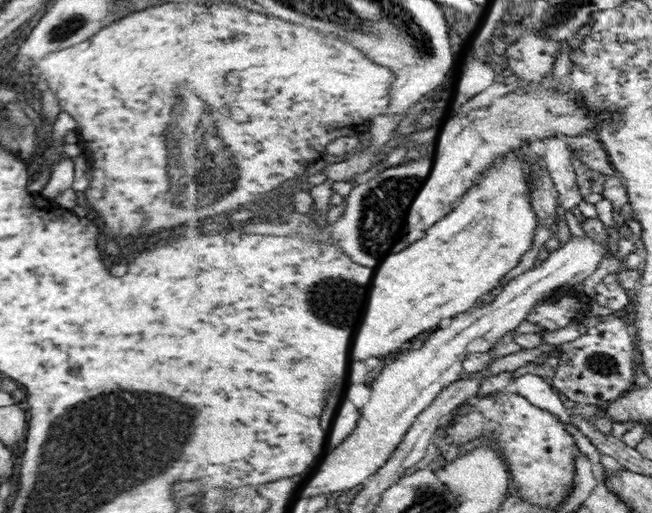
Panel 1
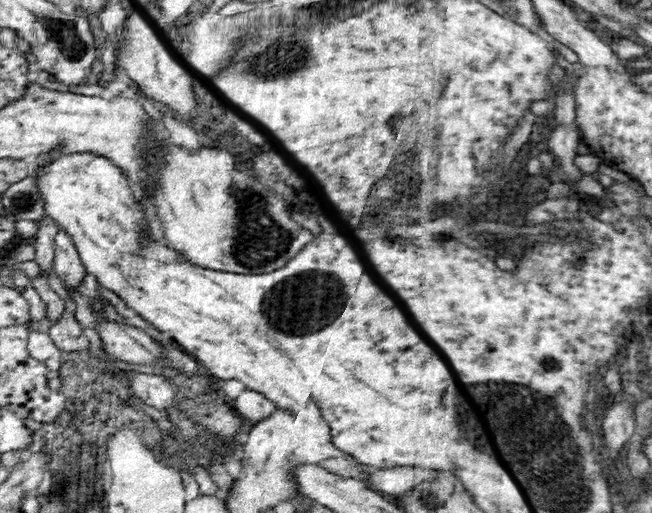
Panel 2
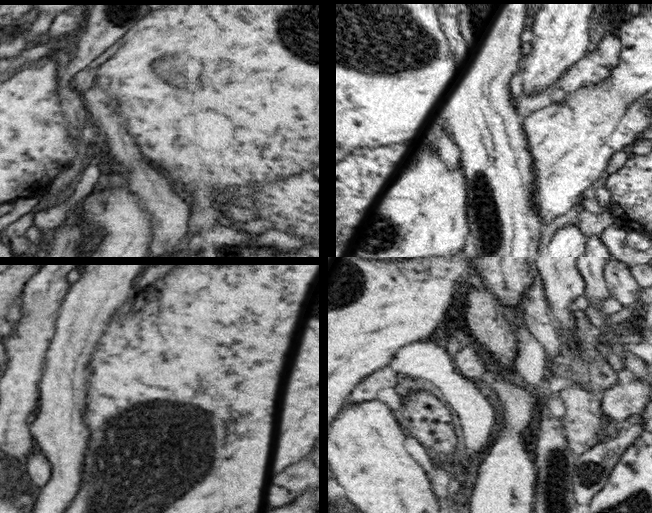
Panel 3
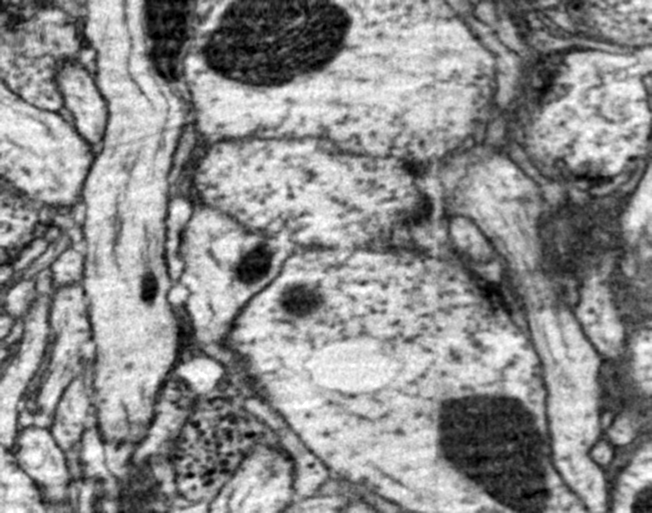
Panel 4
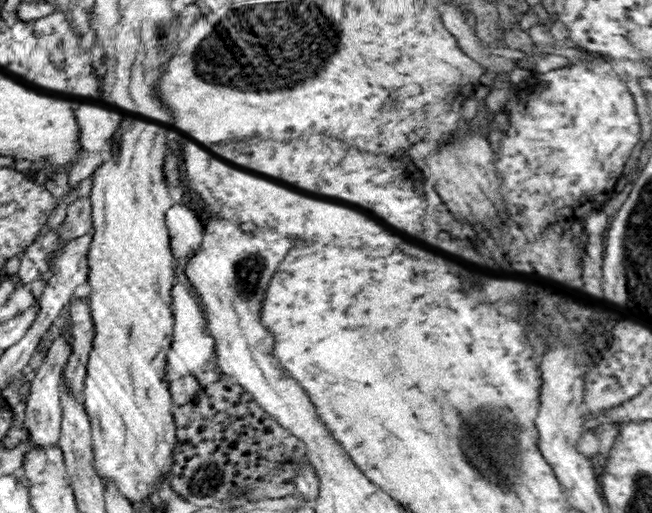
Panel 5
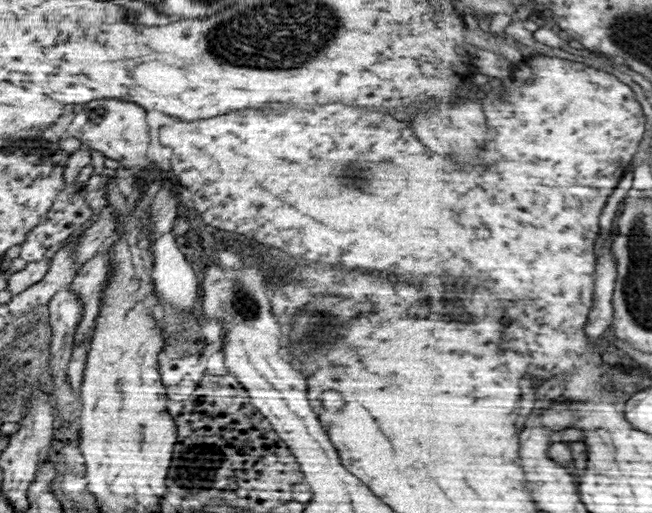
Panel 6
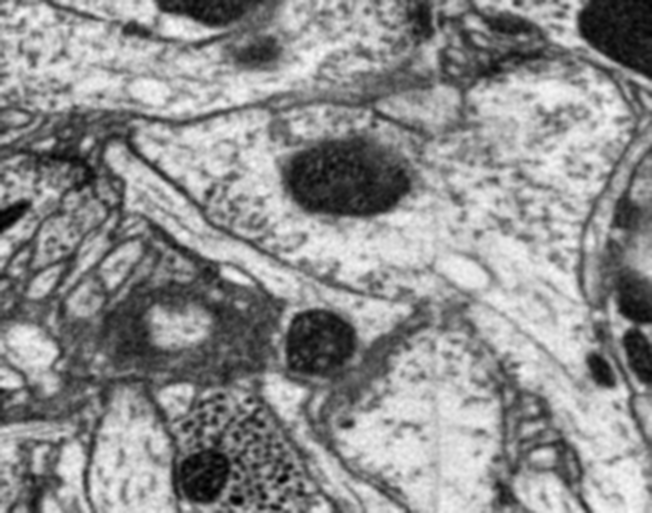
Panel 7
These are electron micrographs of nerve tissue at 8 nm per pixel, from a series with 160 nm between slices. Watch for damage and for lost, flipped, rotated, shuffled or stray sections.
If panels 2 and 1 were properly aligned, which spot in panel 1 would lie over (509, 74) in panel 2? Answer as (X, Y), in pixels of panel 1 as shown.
(112, 84)

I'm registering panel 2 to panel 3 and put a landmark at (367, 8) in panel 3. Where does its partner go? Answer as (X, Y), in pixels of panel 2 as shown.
(263, 29)

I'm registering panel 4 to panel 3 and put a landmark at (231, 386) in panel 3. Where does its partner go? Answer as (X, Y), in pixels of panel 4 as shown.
(421, 374)

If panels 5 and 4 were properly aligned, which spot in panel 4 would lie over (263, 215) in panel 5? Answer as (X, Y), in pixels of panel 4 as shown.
(258, 229)

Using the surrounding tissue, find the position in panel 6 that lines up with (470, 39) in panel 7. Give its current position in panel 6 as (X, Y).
(480, 36)

